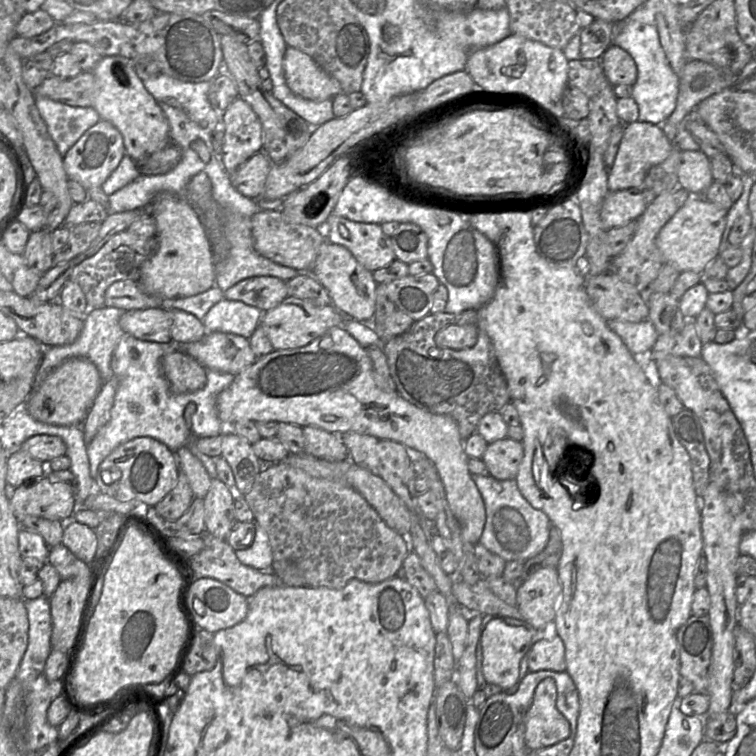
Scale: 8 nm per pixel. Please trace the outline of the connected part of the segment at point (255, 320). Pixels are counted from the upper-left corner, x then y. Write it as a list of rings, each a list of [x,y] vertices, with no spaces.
[[[224,297],[210,308],[202,322],[207,332],[237,334],[249,340],[263,315],[256,307]]]

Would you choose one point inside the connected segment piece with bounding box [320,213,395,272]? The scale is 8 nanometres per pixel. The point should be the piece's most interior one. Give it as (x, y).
(373, 249)

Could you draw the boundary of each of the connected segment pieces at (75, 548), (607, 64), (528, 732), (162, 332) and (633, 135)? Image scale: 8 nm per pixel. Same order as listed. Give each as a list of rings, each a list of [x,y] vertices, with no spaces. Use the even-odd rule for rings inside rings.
[[[76,520],[64,523],[62,544],[80,560],[93,565],[98,546],[95,529]]]
[[[611,44],[600,59],[604,75],[613,87],[621,84],[634,85],[637,67],[632,56],[622,48]]]
[[[546,678],[537,685],[524,717],[524,741],[528,748],[546,748],[569,737],[570,724],[556,708],[556,695],[553,679]]]
[[[166,307],[124,311],[119,318],[119,325],[126,334],[141,340],[159,343],[172,340],[172,315]]]
[[[636,121],[626,124],[624,134],[612,168],[608,173],[609,191],[642,187],[649,170],[665,161],[673,150],[673,143],[666,137],[662,125]]]

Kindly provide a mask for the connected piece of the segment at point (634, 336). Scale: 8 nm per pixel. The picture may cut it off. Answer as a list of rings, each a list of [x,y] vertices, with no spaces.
[[[649,319],[638,323],[628,321],[607,321],[609,328],[615,332],[624,342],[629,351],[637,357],[649,355],[658,334]]]

